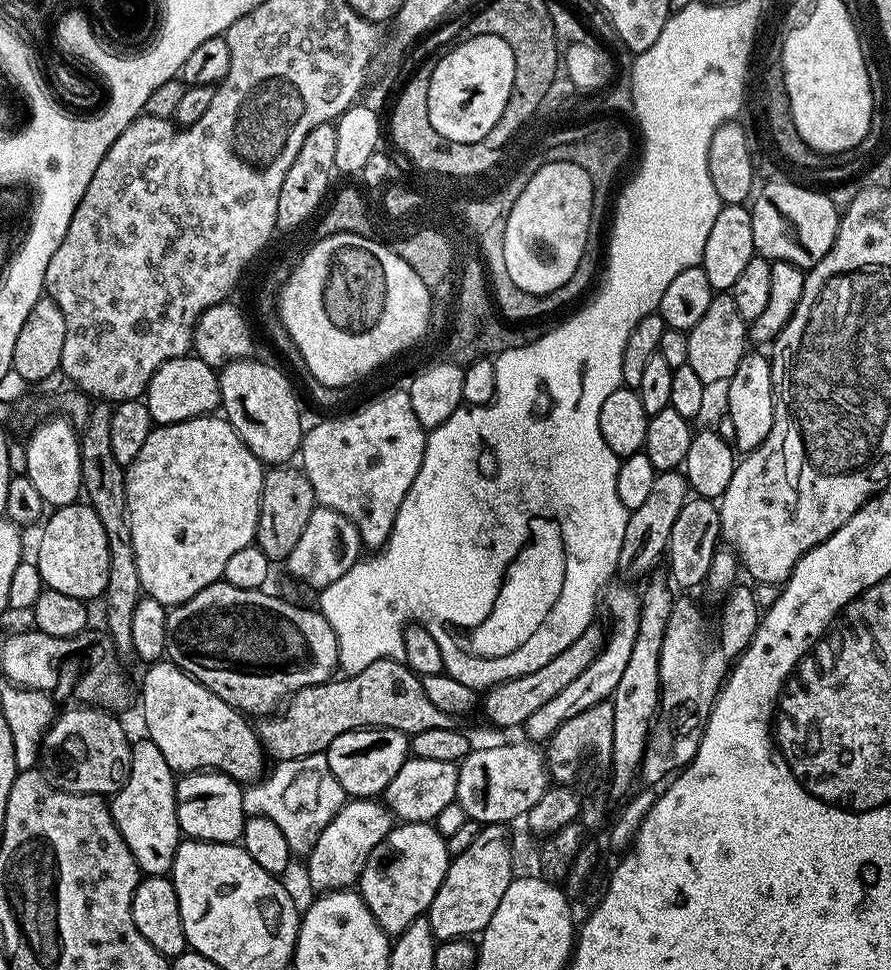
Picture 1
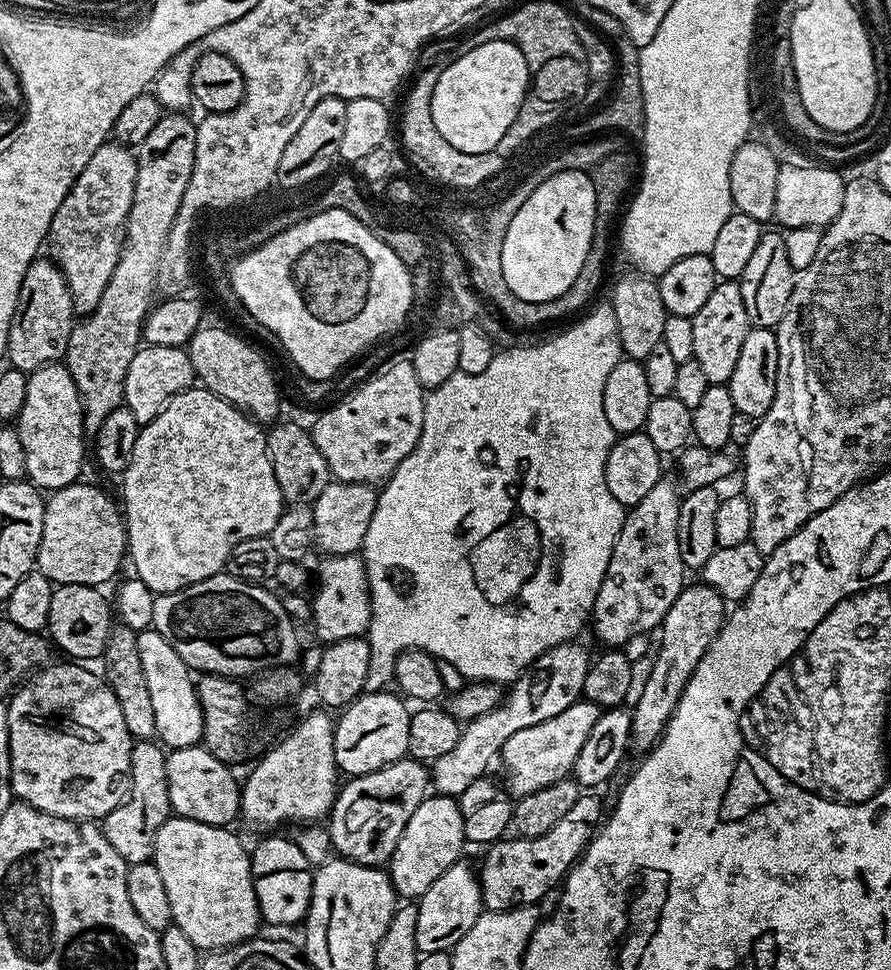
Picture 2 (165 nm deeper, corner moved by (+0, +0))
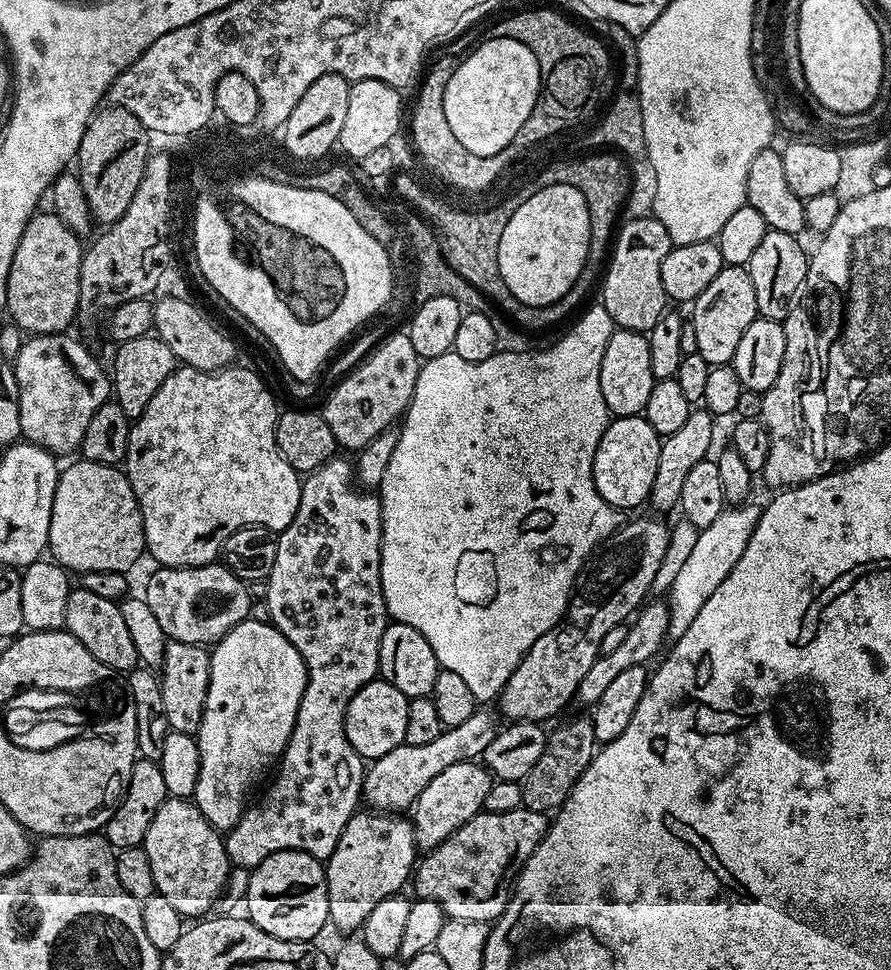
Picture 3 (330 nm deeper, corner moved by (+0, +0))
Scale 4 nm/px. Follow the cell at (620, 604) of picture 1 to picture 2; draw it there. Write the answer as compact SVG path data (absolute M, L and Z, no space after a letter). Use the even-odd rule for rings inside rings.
M661 478L654 490L650 490L646 498L642 498L642 502L627 509L624 525L614 542L610 566L606 570L590 613L590 628L596 631L597 638L604 646L628 646L624 644L630 643L635 636L640 636L643 632L655 633L666 618L666 610L674 606L674 598L678 598L680 591L686 587L686 569L682 554L678 554L678 510L682 496L679 491L676 493L677 485L673 484L668 478Z

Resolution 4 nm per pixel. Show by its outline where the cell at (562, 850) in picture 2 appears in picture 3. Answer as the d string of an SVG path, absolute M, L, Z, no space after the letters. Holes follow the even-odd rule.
M523 806L506 810L506 814L479 812L470 822L458 826L450 838L423 853L414 868L415 895L438 902L449 920L484 924L496 921L506 910L524 861L542 842L549 823L545 813Z

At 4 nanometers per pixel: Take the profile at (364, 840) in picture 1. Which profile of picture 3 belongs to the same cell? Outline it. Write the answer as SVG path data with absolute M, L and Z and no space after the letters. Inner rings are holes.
M477 707L476 713L466 718L466 722L453 728L445 728L442 735L434 738L434 742L426 742L426 746L410 746L403 743L390 750L390 754L382 754L382 758L371 761L364 773L362 793L366 804L368 800L367 807L384 814L403 813L411 809L418 794L422 794L422 790L426 790L426 786L430 786L430 781L438 778L442 770L447 770L449 766L454 766L458 762L479 761L486 746L490 745L498 731L497 713L492 713L488 708L491 707Z

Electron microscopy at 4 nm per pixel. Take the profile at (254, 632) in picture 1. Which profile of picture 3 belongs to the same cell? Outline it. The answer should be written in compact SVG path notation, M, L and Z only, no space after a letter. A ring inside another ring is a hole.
M213 562L194 566L193 568L165 568L155 569L157 572L148 580L142 592L142 598L150 606L154 618L158 618L158 626L162 626L165 637L186 642L187 644L199 644L201 646L215 645L236 624L241 624L249 619L252 608L252 596L248 593L249 585L239 580L223 563Z

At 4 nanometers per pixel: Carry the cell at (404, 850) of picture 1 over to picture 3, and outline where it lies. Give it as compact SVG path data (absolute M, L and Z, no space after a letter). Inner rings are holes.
M475 760L458 762L454 766L449 766L447 770L442 770L438 778L430 781L430 786L418 794L415 804L410 809L410 819L412 822L412 832L416 835L416 847L420 850L431 850L436 848L458 826L470 822L479 812L484 811L486 794L490 794L490 786L494 782L492 773L483 763Z

